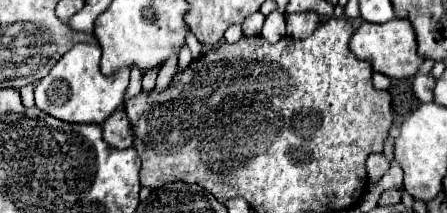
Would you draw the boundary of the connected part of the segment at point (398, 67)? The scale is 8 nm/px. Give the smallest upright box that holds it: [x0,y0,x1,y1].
[350,18,424,80]

